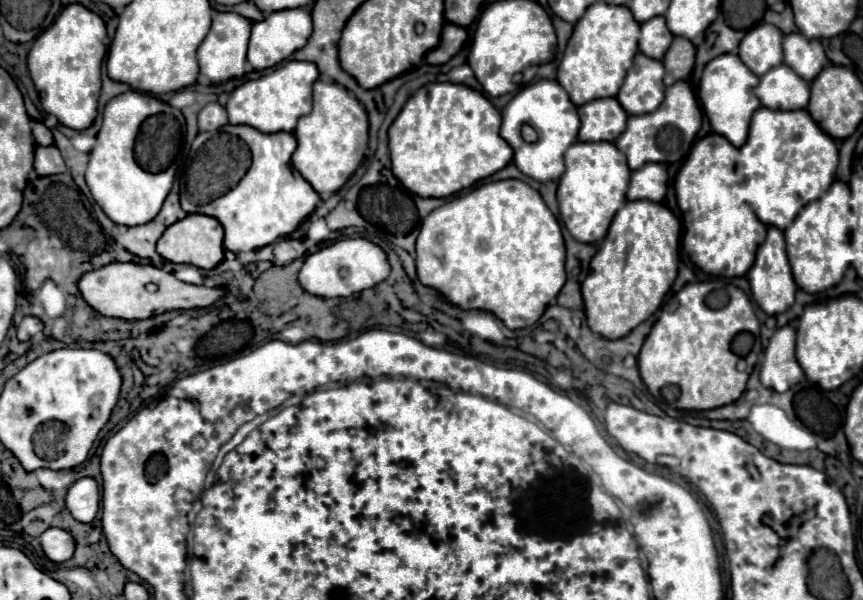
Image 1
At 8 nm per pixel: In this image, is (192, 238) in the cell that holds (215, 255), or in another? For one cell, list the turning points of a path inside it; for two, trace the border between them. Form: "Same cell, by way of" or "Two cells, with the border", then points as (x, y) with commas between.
Same cell, by way of (202, 247)

